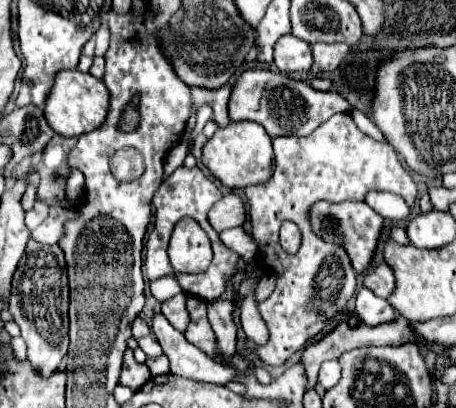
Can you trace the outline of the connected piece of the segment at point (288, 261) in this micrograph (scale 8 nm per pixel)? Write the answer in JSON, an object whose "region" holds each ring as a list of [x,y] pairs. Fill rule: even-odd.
{"region":[[[337,113],[307,137],[275,137],[273,147],[277,161],[273,177],[263,185],[245,189],[251,235],[259,249],[255,263],[261,271],[277,277],[273,293],[261,301],[261,315],[271,337],[267,345],[257,345],[251,339],[245,339],[245,349],[255,353],[267,365],[283,365],[303,349],[309,339],[323,333],[327,323],[345,309],[357,285],[357,273],[351,267],[347,251],[313,233],[309,209],[317,201],[363,201],[369,191],[401,195],[409,209],[413,209],[417,187],[415,183],[409,183],[411,175],[399,163],[397,151],[389,143],[379,143],[361,133],[349,113]],[[283,221],[293,221],[303,235],[301,247],[295,255],[285,253],[279,245],[279,227]]]}

